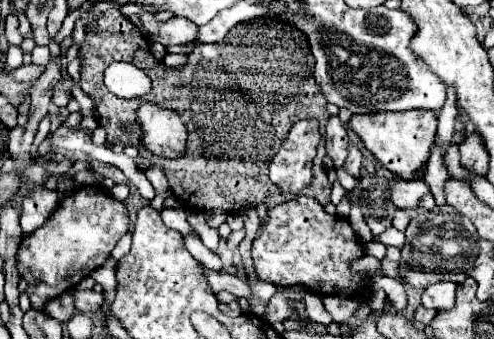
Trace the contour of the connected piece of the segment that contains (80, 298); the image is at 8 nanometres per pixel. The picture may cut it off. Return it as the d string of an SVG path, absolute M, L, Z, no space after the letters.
M85 290L75 294L75 308L79 312L97 312L101 308L103 294L97 294L95 290Z

